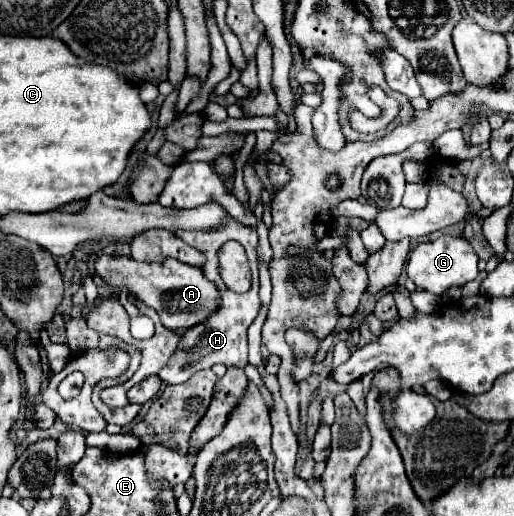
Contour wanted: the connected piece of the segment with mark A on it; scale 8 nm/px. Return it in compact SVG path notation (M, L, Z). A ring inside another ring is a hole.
M98 255L94 263L96 275L110 287L124 287L130 295L144 305L158 311L164 327L172 331L186 331L194 323L206 321L208 315L218 307L218 291L198 267L178 263L178 259L164 259L162 263L138 263L126 255Z

